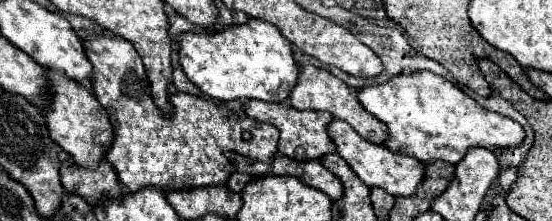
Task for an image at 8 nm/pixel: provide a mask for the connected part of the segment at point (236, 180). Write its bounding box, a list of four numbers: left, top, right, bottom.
[226,171,252,193]

